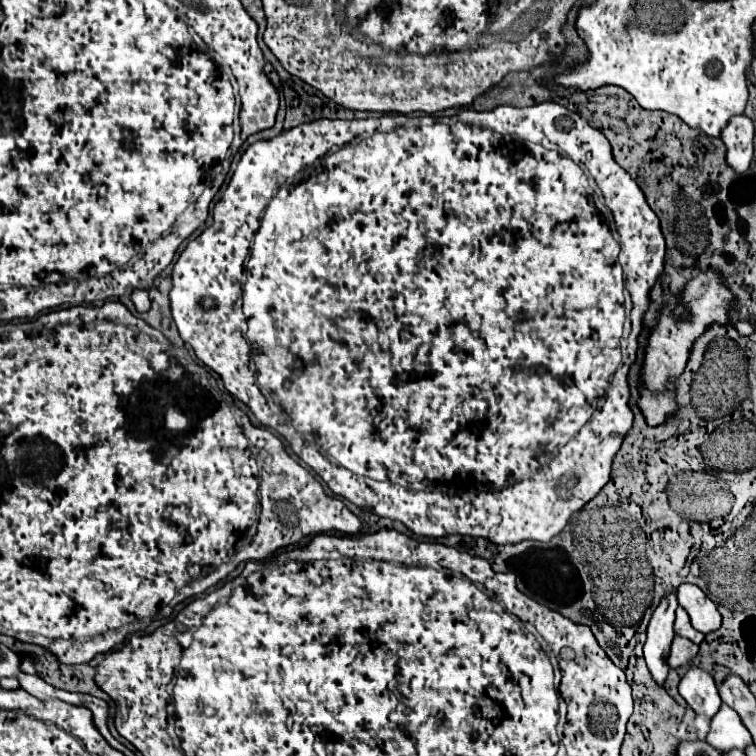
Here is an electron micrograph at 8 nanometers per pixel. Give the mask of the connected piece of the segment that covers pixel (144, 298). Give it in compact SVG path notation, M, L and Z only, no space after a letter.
M133 290L131 300L133 300L137 312L147 312L151 308L151 300L149 300L149 294L145 290Z

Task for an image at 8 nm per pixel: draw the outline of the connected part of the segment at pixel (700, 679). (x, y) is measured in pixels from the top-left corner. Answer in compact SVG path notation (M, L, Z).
M691 668L681 678L679 694L697 714L703 714L707 718L713 718L721 708L721 698L713 678L699 668Z

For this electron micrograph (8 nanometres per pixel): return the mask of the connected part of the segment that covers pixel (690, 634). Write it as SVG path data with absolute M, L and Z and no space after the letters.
M677 608L677 618L675 618L675 634L683 636L683 638L689 638L691 642L695 644L701 644L703 642L703 634L697 632L691 622L689 622L689 614L683 610L683 608Z

